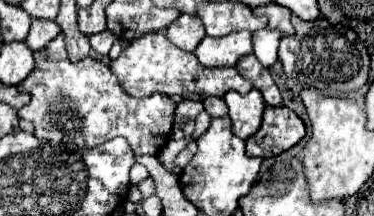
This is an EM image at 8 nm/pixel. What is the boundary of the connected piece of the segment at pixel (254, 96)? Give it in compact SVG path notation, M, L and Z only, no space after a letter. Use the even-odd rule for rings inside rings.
M252 89L246 95L240 95L236 91L228 91L224 95L224 101L230 107L234 135L238 135L240 139L252 137L262 123L262 113L266 107L262 93L258 89Z

